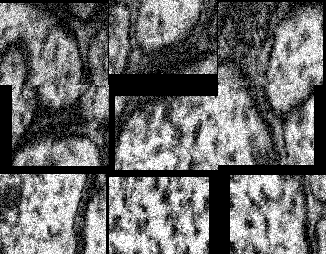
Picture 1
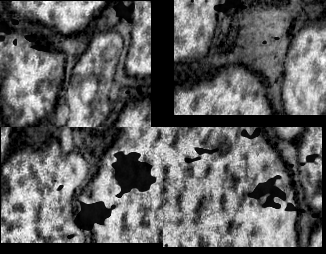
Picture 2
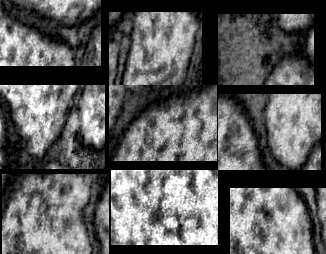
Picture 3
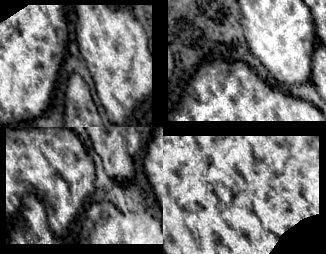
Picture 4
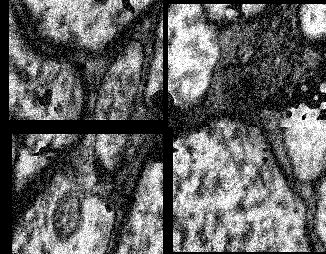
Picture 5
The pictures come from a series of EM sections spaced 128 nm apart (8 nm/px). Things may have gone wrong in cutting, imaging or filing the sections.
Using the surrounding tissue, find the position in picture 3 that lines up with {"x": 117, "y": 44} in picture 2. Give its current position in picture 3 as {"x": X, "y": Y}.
{"x": 115, "y": 56}

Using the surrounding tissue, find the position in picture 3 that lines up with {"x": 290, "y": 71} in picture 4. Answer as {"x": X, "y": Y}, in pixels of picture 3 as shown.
{"x": 287, "y": 164}

